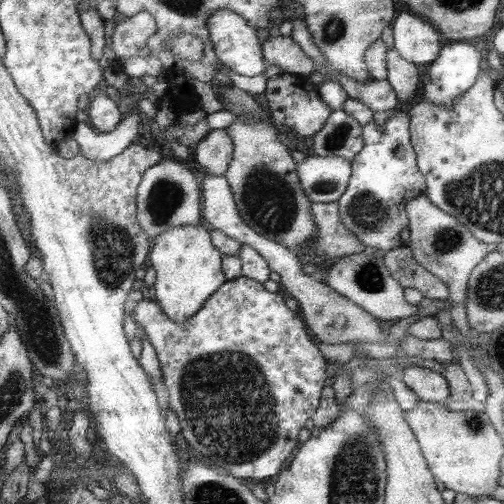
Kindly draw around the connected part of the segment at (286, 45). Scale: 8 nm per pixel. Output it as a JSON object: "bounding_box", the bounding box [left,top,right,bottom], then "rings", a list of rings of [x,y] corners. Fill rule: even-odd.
{"bounding_box":[263,36,315,78],"rings":[[[291,36],[271,38],[263,44],[265,60],[269,66],[277,66],[283,74],[299,74],[309,78],[315,74],[315,60],[301,48],[301,44]]]}

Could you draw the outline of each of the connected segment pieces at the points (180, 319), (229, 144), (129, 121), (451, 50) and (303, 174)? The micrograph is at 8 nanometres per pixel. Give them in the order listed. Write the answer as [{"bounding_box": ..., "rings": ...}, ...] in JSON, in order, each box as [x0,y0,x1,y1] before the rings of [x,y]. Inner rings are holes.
[{"bounding_box":[151,226,229,324],"rings":[[[177,226],[155,240],[151,254],[151,264],[157,270],[155,294],[157,302],[165,308],[171,322],[187,324],[195,314],[205,308],[205,304],[225,286],[229,280],[225,276],[225,256],[211,242],[211,228],[201,226]]]},{"bounding_box":[197,130,235,176],"rings":[[[213,130],[197,146],[197,162],[207,168],[209,176],[227,176],[235,158],[235,140],[229,130]]]},{"bounding_box":[73,116,139,160],"rings":[[[127,116],[113,132],[99,132],[91,126],[91,122],[79,122],[73,138],[87,158],[113,160],[123,154],[127,146],[133,144],[133,140],[137,140],[137,134],[139,116]]]},{"bounding_box":[423,42,487,110],"rings":[[[453,42],[447,44],[441,52],[441,58],[429,66],[429,72],[423,74],[423,102],[433,102],[437,106],[445,106],[447,110],[455,108],[457,98],[465,96],[481,78],[481,58],[487,56],[487,48],[477,48],[471,42]]]},{"bounding_box":[299,156,353,202],"rings":[[[311,156],[299,166],[299,182],[309,202],[341,202],[353,178],[353,162],[337,156]]]}]

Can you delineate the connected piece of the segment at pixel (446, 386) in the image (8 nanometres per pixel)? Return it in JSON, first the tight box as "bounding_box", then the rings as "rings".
{"bounding_box":[403,368,451,404],"rings":[[[405,368],[403,382],[419,396],[425,404],[443,404],[451,398],[449,378],[441,372],[433,372],[429,368]]]}

